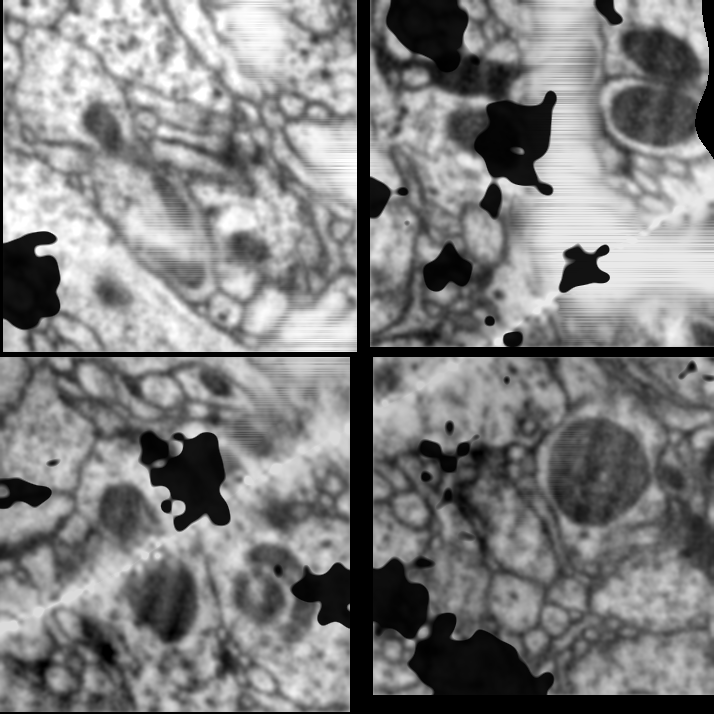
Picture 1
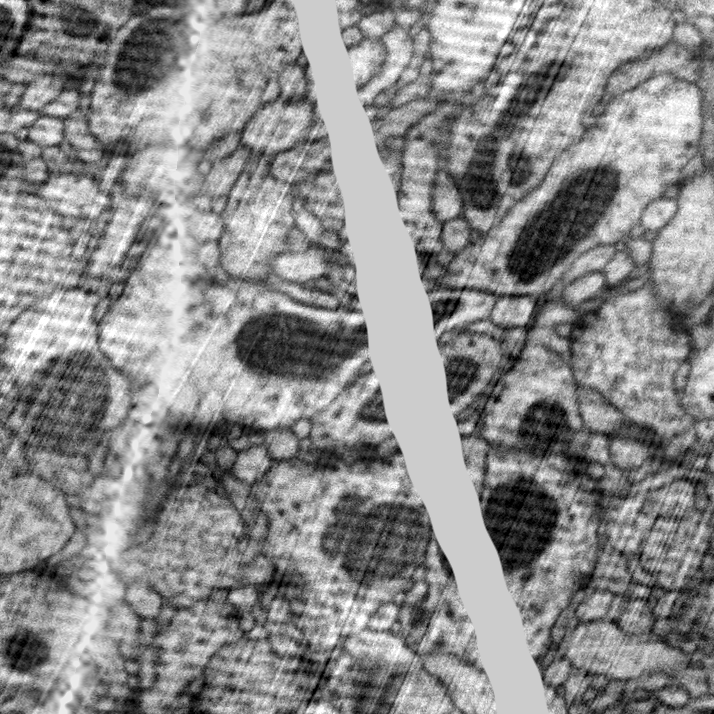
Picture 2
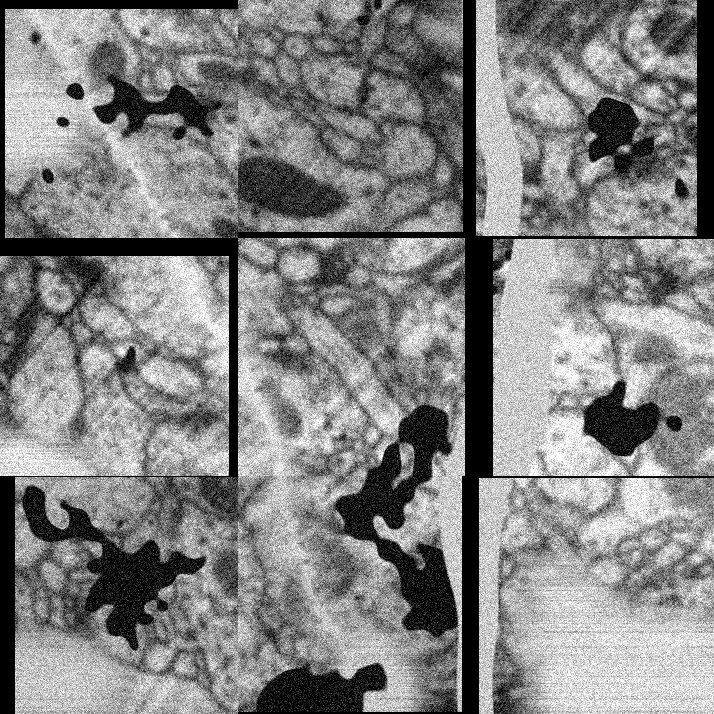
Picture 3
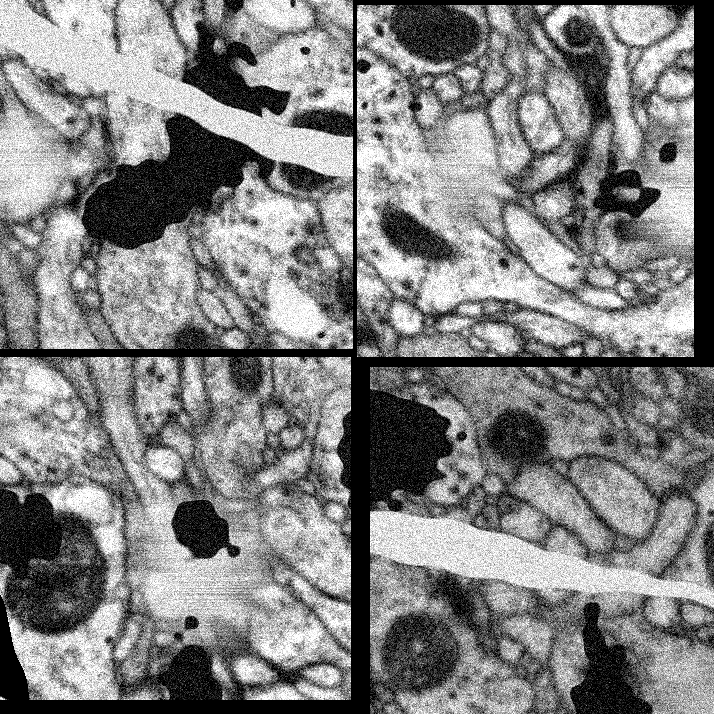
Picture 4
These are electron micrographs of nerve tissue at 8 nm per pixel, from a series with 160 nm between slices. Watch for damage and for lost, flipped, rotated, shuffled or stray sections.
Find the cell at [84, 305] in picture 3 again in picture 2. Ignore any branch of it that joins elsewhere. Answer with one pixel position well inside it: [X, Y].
[596, 259]

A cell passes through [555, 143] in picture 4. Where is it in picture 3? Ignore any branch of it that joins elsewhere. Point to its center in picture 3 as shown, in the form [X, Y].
[389, 97]

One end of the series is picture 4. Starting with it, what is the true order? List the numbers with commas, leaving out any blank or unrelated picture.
4, 3, 1, 2

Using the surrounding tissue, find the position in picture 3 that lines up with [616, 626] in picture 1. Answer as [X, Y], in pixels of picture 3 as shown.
[689, 570]

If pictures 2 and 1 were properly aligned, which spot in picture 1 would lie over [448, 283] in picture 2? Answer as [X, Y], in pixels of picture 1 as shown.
[226, 368]

